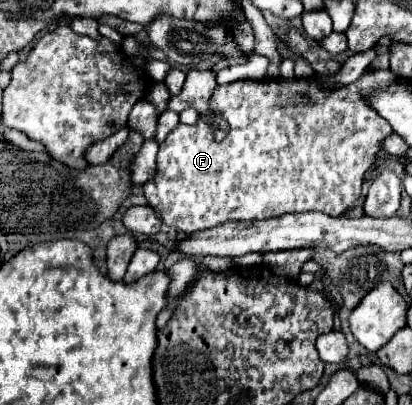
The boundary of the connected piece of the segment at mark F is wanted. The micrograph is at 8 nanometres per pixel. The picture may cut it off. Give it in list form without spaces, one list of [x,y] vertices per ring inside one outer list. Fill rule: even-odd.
[[[366,71],[358,81],[342,89],[322,89],[316,79],[294,81],[234,81],[220,85],[212,99],[212,113],[230,123],[230,131],[222,141],[214,141],[208,117],[196,125],[178,125],[158,151],[158,175],[144,185],[148,203],[158,211],[162,221],[184,233],[194,233],[222,225],[226,221],[270,219],[286,213],[320,211],[340,217],[350,209],[362,189],[364,173],[376,161],[380,143],[392,133],[392,127],[372,107],[364,95],[374,89],[386,89],[392,71]]]

